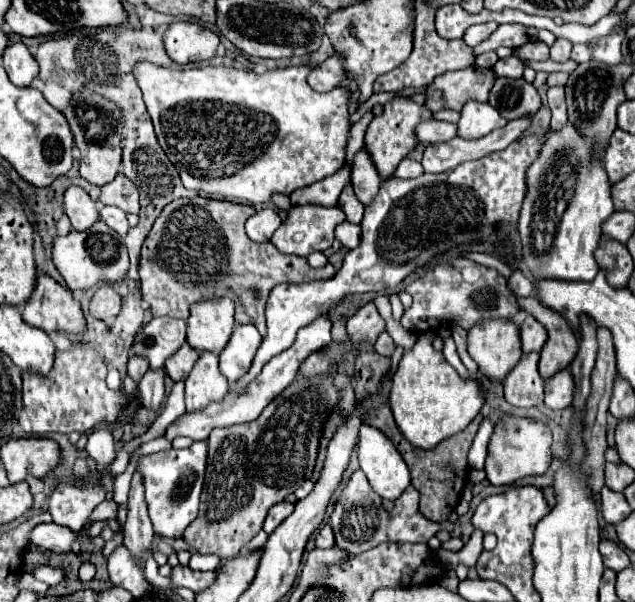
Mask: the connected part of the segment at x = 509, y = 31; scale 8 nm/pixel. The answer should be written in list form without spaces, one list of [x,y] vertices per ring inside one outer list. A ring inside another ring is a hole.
[[[498,25],[498,29],[480,45],[476,45],[472,51],[474,55],[496,51],[498,47],[510,47],[516,49],[528,41],[544,41],[548,47],[554,43],[554,35],[544,29],[532,29],[524,25]]]

